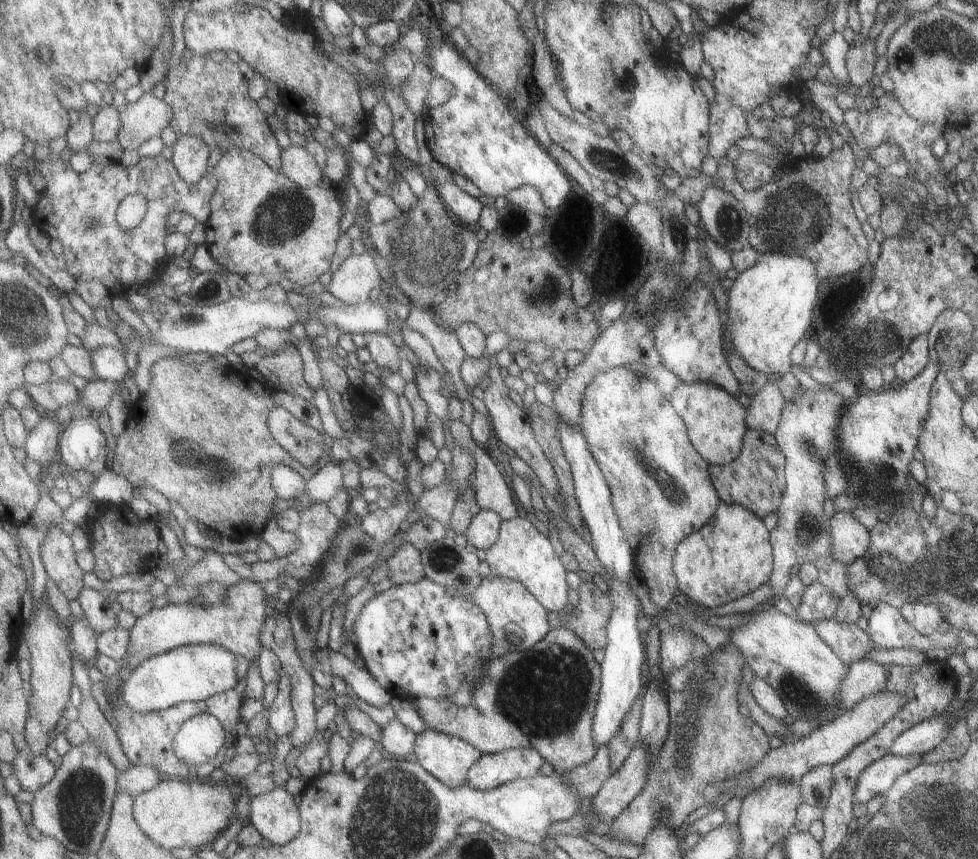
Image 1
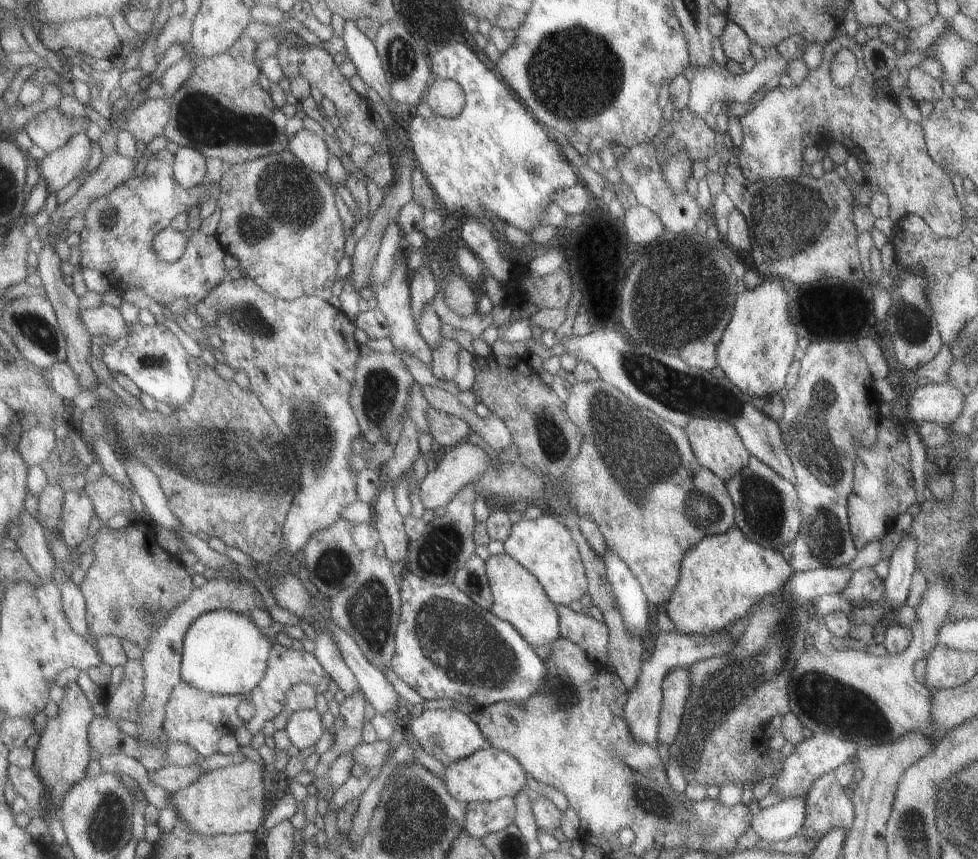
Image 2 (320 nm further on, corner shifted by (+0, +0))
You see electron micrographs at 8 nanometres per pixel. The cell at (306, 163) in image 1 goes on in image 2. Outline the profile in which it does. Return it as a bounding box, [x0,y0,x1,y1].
[288,128,331,175]

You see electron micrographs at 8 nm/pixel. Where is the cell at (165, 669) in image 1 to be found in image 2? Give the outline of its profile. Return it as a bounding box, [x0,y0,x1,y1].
[182,609,274,695]

